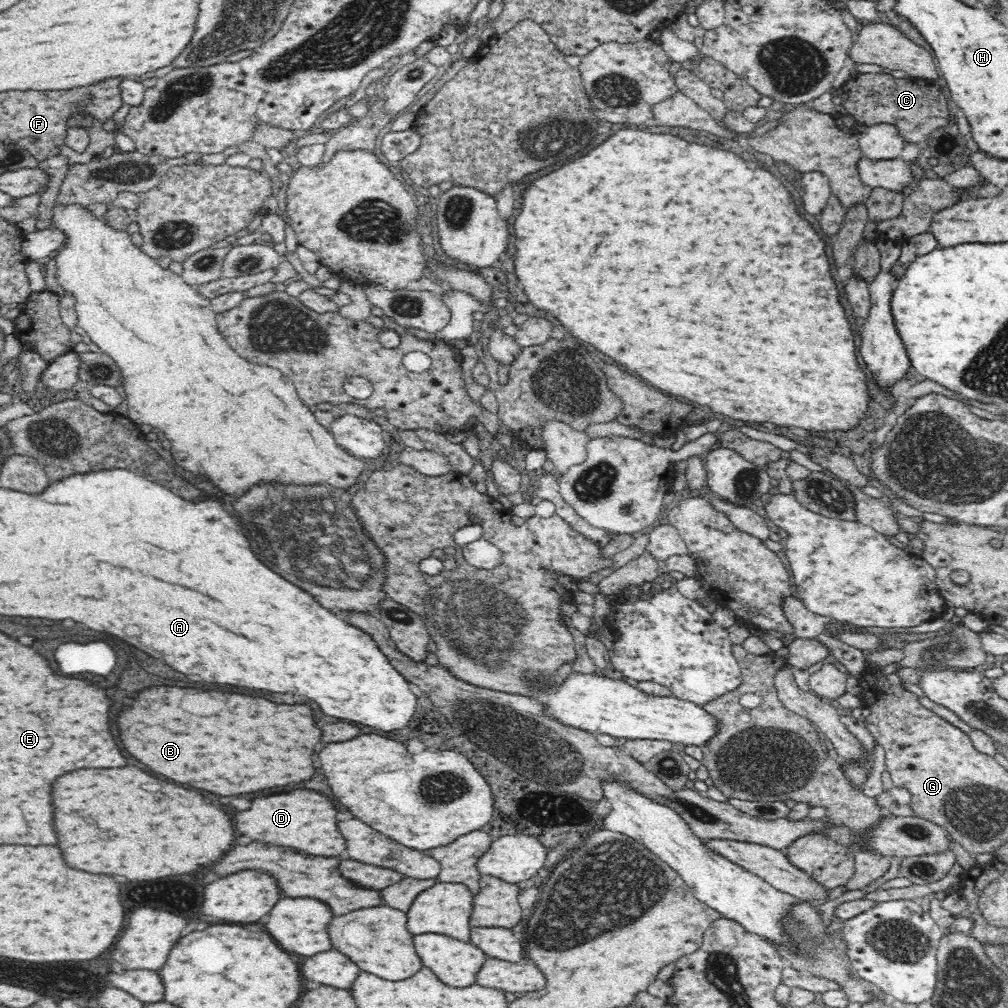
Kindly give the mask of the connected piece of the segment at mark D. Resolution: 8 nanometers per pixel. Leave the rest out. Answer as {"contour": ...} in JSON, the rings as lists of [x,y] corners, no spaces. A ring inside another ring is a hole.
{"contour":[[[294,790],[290,794],[260,796],[252,802],[250,810],[238,812],[234,816],[234,824],[240,830],[240,834],[250,836],[258,842],[290,846],[306,854],[338,856],[346,850],[346,840],[342,838],[336,826],[338,820],[334,804],[324,794],[314,790]]]}

